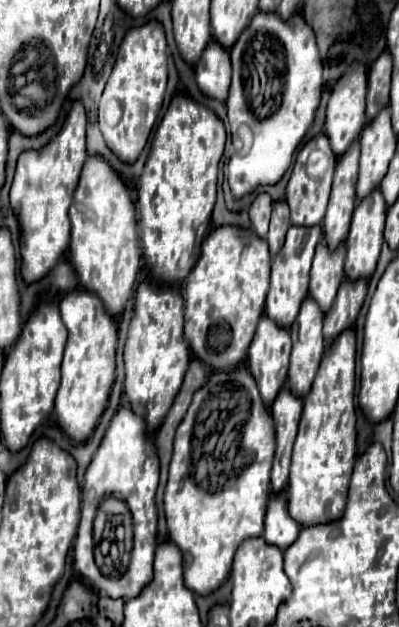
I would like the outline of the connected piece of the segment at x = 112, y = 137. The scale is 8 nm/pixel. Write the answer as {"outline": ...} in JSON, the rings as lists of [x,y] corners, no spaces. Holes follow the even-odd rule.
{"outline":[[[150,20],[144,26],[128,30],[120,44],[118,58],[106,82],[104,94],[100,98],[100,112],[98,112],[98,122],[104,140],[110,146],[110,150],[118,154],[122,162],[132,164],[146,146],[164,100],[166,78],[168,78],[168,56],[166,56],[164,26],[158,20]],[[114,100],[120,104],[122,114],[112,112]]]}

